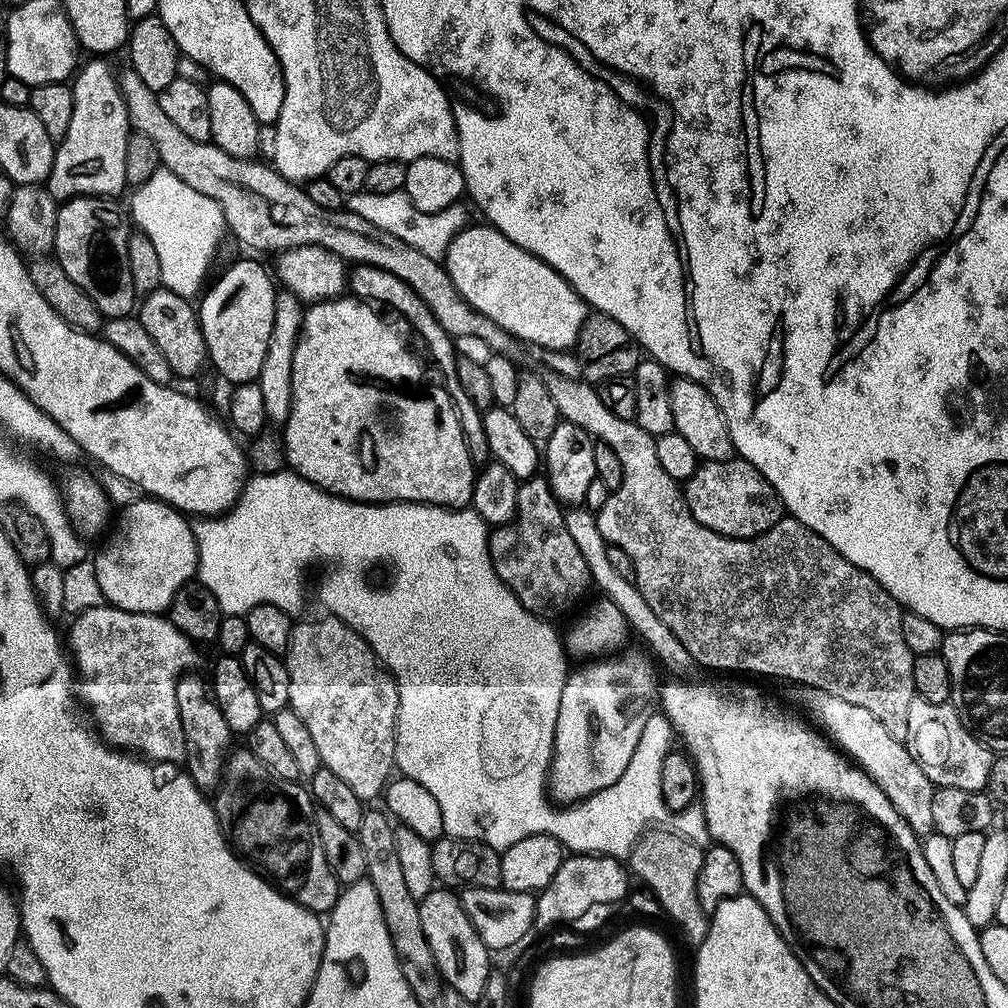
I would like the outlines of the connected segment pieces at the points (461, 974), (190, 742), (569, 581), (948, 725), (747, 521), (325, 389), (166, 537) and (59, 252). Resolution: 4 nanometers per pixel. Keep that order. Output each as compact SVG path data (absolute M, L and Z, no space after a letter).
M436 886L433 892L421 895L419 902L422 930L426 934L426 942L430 942L430 950L434 950L434 962L438 962L445 985L462 994L463 998L473 1002L479 1000L488 981L490 949L482 942L478 930L474 930L474 922L470 922L459 895L447 886Z
M185 674L178 682L178 714L182 718L184 731L186 765L188 764L186 772L201 790L212 790L219 785L224 761L233 747L234 734L230 726L226 726L226 718L222 718L222 710L218 710L205 677L203 680L200 676L192 675L196 674Z
M543 475L520 481L518 506L508 524L497 524L488 533L488 549L498 578L522 602L527 612L553 618L568 612L590 588L588 567L578 545L566 530L565 509Z
M913 698L910 702L906 743L918 766L922 766L922 774L926 774L926 778L930 778L936 788L975 792L987 789L994 753L961 722L960 715L951 703L935 704L923 698Z
M739 458L703 461L692 472L692 477L683 481L682 491L690 514L694 514L702 526L735 540L760 536L786 515L786 509L770 482L766 482L753 464Z
M337 298L319 300L304 308L304 317L300 323L300 333L294 346L294 366L292 370L292 405L288 421L282 426L284 437L284 458L287 467L309 480L314 487L331 496L343 496L345 500L362 504L434 504L441 508L466 508L472 503L472 482L474 465L466 450L464 435L460 429L460 420L448 393L443 390L431 392L424 385L424 368L420 360L404 345L404 340L379 316L371 303L355 298Z
M141 497L121 509L118 528L110 544L93 557L96 579L107 603L132 613L163 613L171 604L174 594L189 583L196 574L196 537L187 517L163 500Z
M73 196L65 200L56 209L56 246L54 259L70 274L70 279L78 282L90 298L94 298L94 306L105 316L131 316L138 304L138 295L134 288L134 279L130 274L130 262L127 260L128 236L119 236L108 224L120 224L125 213L120 213L117 201L103 196Z

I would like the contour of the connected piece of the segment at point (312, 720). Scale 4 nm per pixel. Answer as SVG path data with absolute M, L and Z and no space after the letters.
M325 615L325 620L312 620L309 624L297 623L292 630L292 640L288 643L286 653L286 663L288 673L290 674L290 698L288 699L288 707L294 710L294 714L298 714L298 718L302 718L306 730L310 730L310 735L314 737L314 742L318 749L318 758L323 767L334 770L334 774L338 774L338 778L343 778L349 786L354 790L354 794L358 794L358 798L365 802L371 802L372 799L379 797L384 789L388 786L388 781L393 779L394 769L396 768L396 719L398 718L398 690L396 682L392 679L392 673L385 670L380 661L372 652L369 646L357 632L354 631L349 624L344 624L335 616Z

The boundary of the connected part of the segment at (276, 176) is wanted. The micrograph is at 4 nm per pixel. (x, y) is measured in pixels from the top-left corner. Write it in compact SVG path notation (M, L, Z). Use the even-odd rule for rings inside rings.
M121 71L118 79L120 93L128 103L129 125L135 131L146 134L146 138L154 138L163 167L221 207L227 229L246 247L275 254L307 244L322 246L346 262L390 270L390 274L398 274L398 278L402 278L402 282L406 282L406 286L422 298L430 314L438 318L442 330L452 337L470 334L474 338L482 338L482 342L486 342L486 346L490 346L492 353L498 356L520 358L526 351L521 341L502 330L502 326L490 322L490 318L478 314L478 310L471 308L460 297L440 260L422 254L422 250L414 250L414 246L402 242L402 238L394 238L394 234L386 234L386 230L378 230L378 226L366 222L366 218L358 218L358 214L344 208L326 210L310 202L307 191L297 183L285 180L271 163L256 158L234 158L234 154L226 154L226 150L214 143L186 138L186 134L182 134L182 130L178 130L178 126L174 126L174 122L170 122L170 117L162 111L158 93L150 90L150 86L146 86L136 72Z

